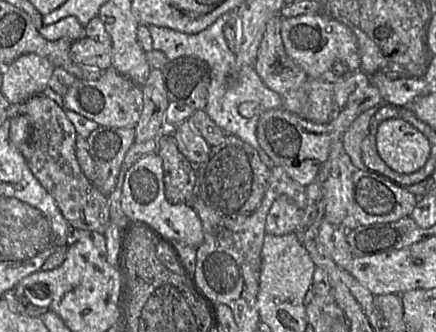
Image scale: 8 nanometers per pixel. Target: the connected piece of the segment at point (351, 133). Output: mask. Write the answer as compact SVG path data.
M372 107L362 112L341 137L346 153L359 170L369 170L362 159L362 143L369 132L371 119L377 110L378 107Z

